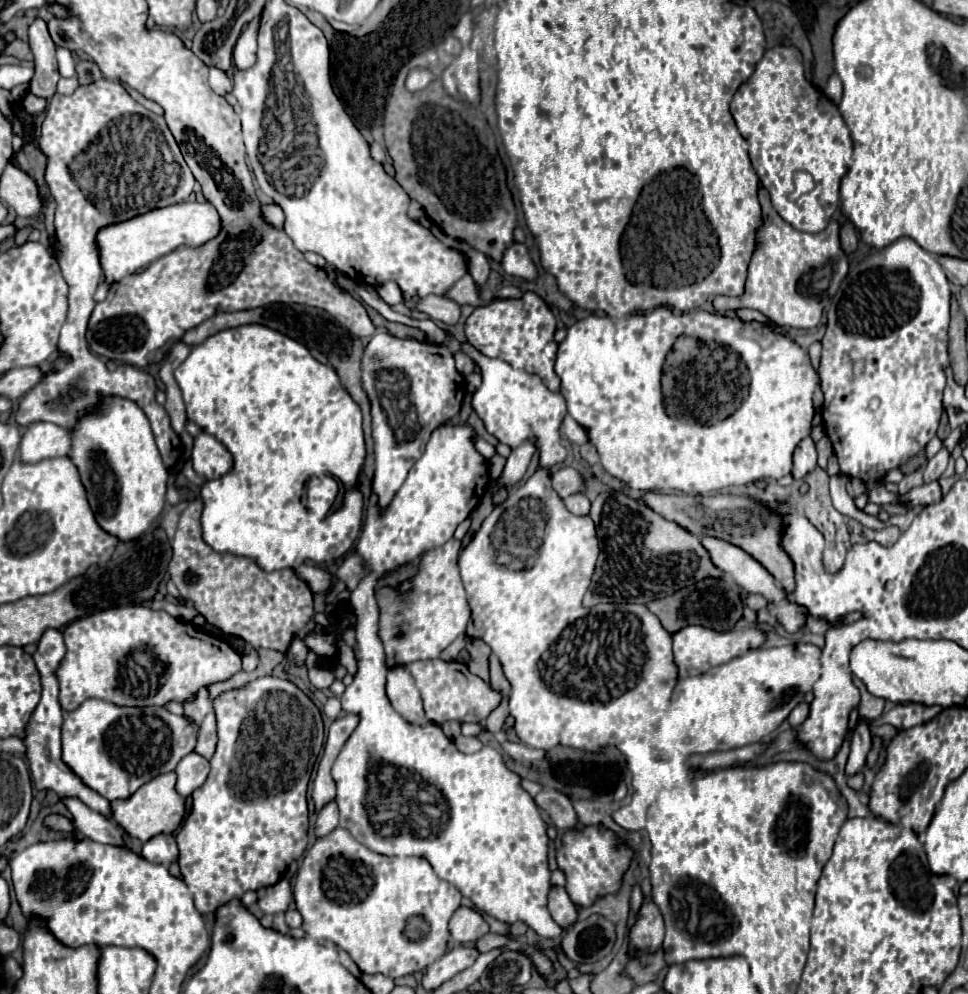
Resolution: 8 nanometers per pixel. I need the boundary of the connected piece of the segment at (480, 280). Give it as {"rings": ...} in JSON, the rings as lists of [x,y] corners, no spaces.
{"rings":[[[469,250],[465,256],[467,256],[467,264],[469,264],[469,274],[473,276],[477,288],[481,288],[487,282],[489,272],[491,272],[487,256],[481,254],[479,250]]]}

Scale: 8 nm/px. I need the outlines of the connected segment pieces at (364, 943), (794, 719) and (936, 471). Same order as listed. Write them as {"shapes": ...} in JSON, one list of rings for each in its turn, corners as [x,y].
{"shapes":[[[[335,828],[331,834],[317,838],[311,850],[305,854],[299,868],[293,896],[297,910],[303,916],[303,930],[317,940],[329,940],[343,948],[363,974],[383,974],[389,978],[401,978],[425,970],[447,950],[449,920],[461,906],[461,892],[441,880],[427,860],[389,858],[375,854],[359,844],[345,828]]],[[[801,702],[801,704],[789,714],[787,720],[789,720],[791,726],[797,728],[799,724],[803,724],[803,720],[807,720],[807,716],[809,716],[809,704],[807,704],[807,702]]],[[[941,448],[941,450],[927,462],[927,468],[925,468],[925,474],[923,474],[925,482],[933,482],[933,480],[937,480],[937,478],[945,472],[945,468],[947,468],[947,460],[949,459],[949,450],[947,450],[947,448]]]]}

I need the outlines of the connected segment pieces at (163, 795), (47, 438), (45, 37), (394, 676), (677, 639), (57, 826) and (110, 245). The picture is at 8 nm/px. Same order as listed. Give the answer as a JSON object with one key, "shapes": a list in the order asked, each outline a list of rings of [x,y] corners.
{"shapes":[[[[175,772],[161,774],[151,782],[143,784],[135,794],[123,800],[111,800],[111,818],[119,824],[131,838],[147,842],[155,834],[171,834],[179,828],[185,816],[185,800],[175,792]]],[[[51,422],[29,424],[19,446],[19,456],[23,462],[39,462],[45,458],[67,456],[69,452],[71,432]]],[[[39,18],[29,26],[29,46],[35,56],[35,76],[29,82],[29,92],[41,98],[51,98],[61,78],[55,60],[57,48],[47,32],[47,24]]],[[[405,666],[389,668],[387,674],[387,698],[391,700],[393,708],[411,724],[423,724],[425,712],[421,704],[419,690],[415,686],[413,676],[407,672]]],[[[743,618],[743,620],[739,620],[739,624],[735,624],[735,628],[731,628],[731,632],[715,632],[713,628],[689,624],[687,628],[681,628],[679,632],[675,632],[675,636],[671,636],[671,640],[673,640],[673,662],[679,670],[679,678],[683,678],[689,674],[703,674],[719,664],[725,664],[737,656],[743,656],[749,650],[759,648],[767,640],[767,634],[761,632],[759,628],[751,626]]],[[[49,816],[49,818],[45,820],[45,824],[47,824],[49,828],[53,828],[53,830],[63,830],[63,832],[69,832],[69,830],[73,828],[73,824],[71,824],[67,818],[63,818],[63,816]]],[[[181,202],[171,204],[167,208],[155,208],[143,216],[135,216],[131,220],[109,224],[107,228],[99,228],[97,248],[99,248],[99,262],[105,274],[107,284],[119,282],[121,278],[139,272],[153,260],[173,252],[179,246],[201,246],[207,240],[219,234],[219,214],[211,204],[199,202]]]]}

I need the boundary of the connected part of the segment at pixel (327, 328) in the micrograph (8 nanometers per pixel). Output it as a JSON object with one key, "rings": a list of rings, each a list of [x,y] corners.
{"rings":[[[279,304],[279,316],[277,316],[277,306],[265,306],[265,308],[255,308],[255,310],[243,310],[243,312],[229,312],[229,314],[217,314],[209,320],[205,320],[203,324],[199,324],[197,328],[191,328],[181,340],[189,346],[197,346],[203,340],[207,340],[209,336],[213,336],[215,332],[227,330],[227,328],[237,328],[243,324],[263,324],[269,326],[273,330],[279,330],[281,334],[309,346],[309,348],[317,348],[319,352],[323,352],[329,360],[329,364],[337,370],[343,386],[347,388],[347,392],[353,396],[353,400],[361,406],[363,410],[363,430],[365,430],[365,442],[367,442],[367,460],[365,460],[365,468],[359,476],[359,488],[365,494],[365,498],[371,496],[371,480],[373,480],[373,470],[375,470],[375,452],[373,452],[373,436],[371,436],[371,404],[367,400],[367,392],[363,392],[363,384],[361,384],[361,358],[363,358],[363,342],[349,334],[347,328],[343,328],[339,322],[335,320],[327,320],[331,318],[327,312],[317,310],[317,308],[309,308],[309,306],[299,306],[299,304]]]}

